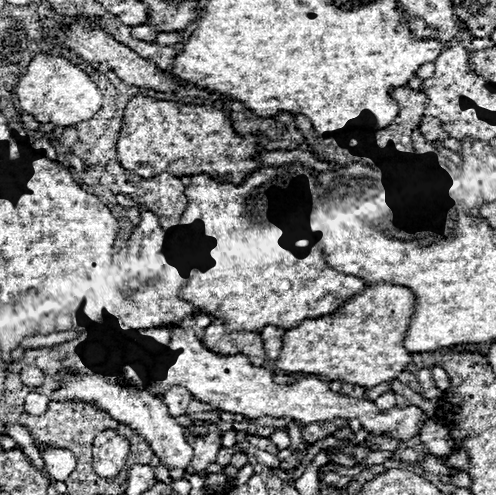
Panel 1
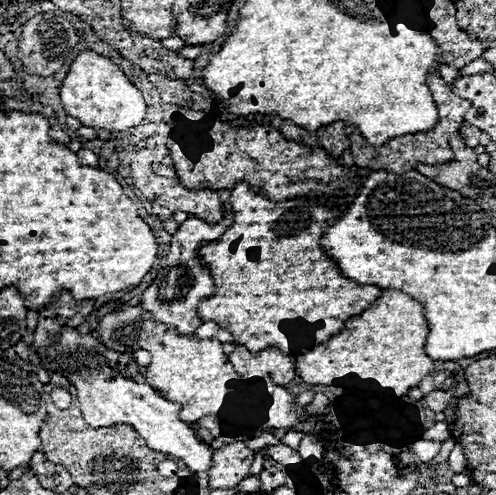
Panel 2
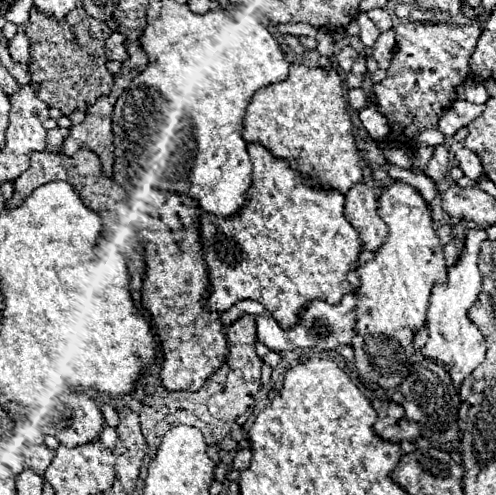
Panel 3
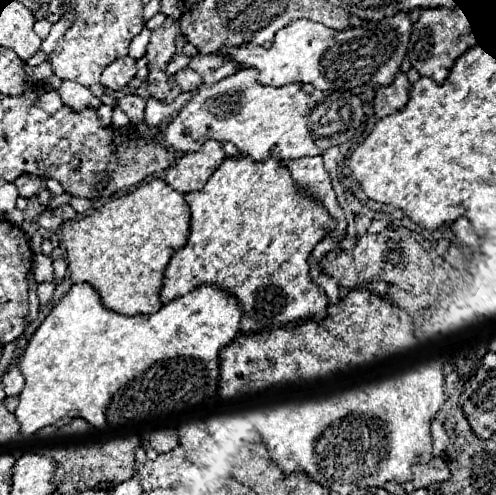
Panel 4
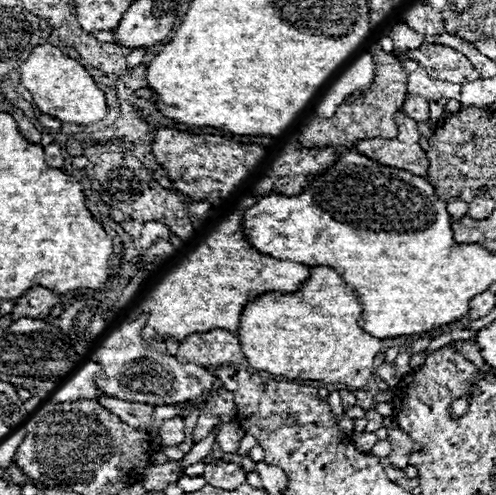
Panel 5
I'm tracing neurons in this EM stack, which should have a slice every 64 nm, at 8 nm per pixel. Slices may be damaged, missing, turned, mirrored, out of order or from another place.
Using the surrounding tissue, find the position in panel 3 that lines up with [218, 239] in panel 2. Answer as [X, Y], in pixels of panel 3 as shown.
[265, 307]

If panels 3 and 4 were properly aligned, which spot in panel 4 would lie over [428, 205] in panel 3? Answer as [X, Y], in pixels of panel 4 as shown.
[172, 108]

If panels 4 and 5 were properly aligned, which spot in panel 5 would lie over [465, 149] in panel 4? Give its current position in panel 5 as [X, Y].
[5, 212]

